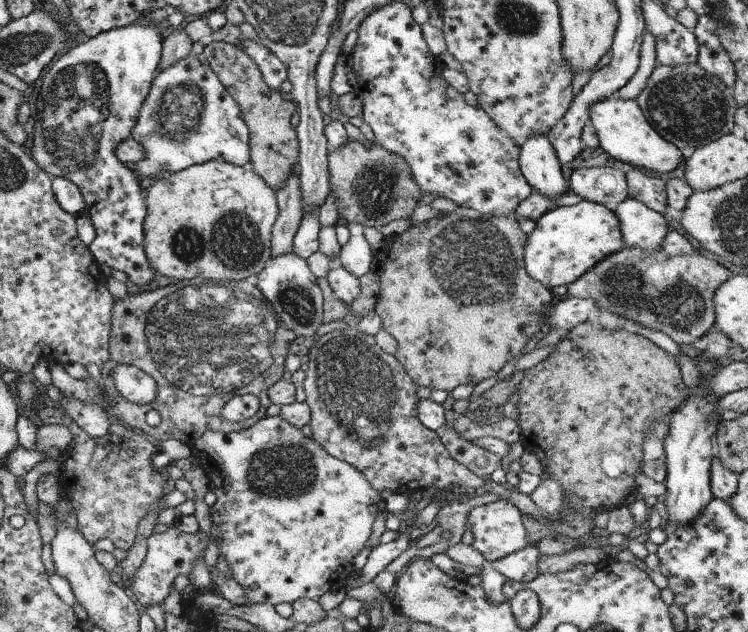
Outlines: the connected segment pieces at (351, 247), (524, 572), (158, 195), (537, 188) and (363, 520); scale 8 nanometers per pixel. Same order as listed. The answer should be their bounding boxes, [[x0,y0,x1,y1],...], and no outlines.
[[338,224,374,278],[491,545,539,583],[144,160,279,283],[519,136,568,200],[192,416,386,603]]

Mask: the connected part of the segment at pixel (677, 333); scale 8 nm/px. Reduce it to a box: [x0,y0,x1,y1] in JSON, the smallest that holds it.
[567,246,732,347]

